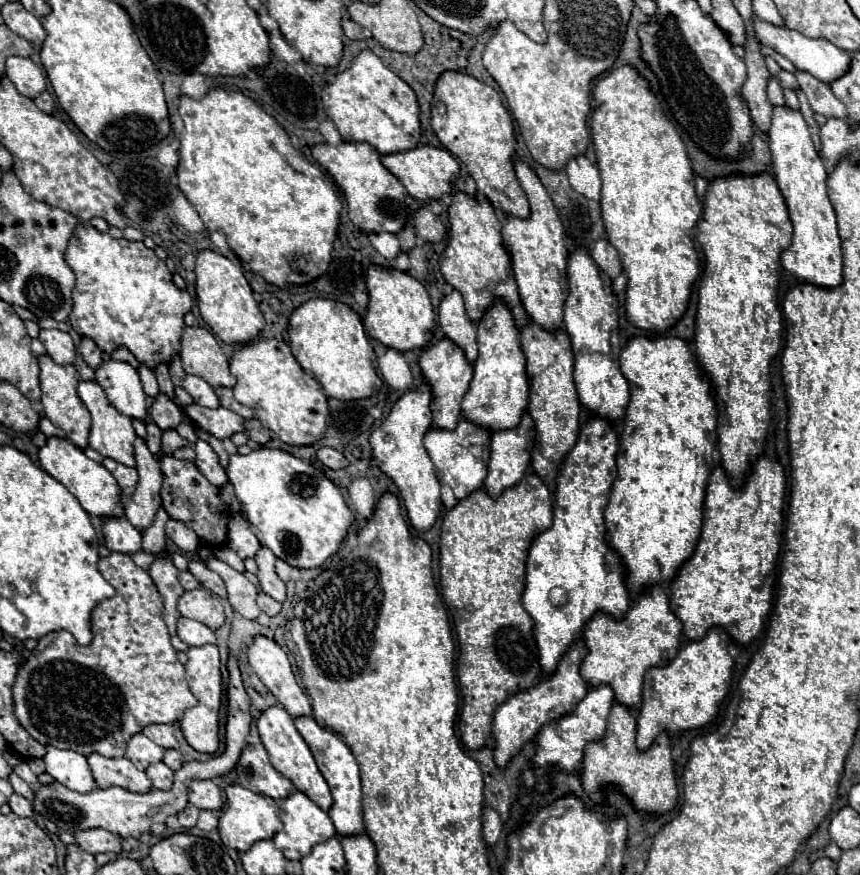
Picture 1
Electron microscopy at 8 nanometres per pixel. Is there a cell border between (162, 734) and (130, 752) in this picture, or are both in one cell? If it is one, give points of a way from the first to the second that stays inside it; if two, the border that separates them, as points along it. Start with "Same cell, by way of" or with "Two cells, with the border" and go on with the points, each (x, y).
Two cells, with the border (142, 732), (153, 743), (166, 750)

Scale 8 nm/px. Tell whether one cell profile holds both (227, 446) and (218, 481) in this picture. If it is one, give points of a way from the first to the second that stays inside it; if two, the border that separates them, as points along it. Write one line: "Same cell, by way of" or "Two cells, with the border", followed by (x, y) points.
Two cells, with the border (198, 440), (206, 441), (215, 450), (215, 453), (217, 453), (217, 455), (219, 456), (220, 465), (224, 469), (226, 469)

